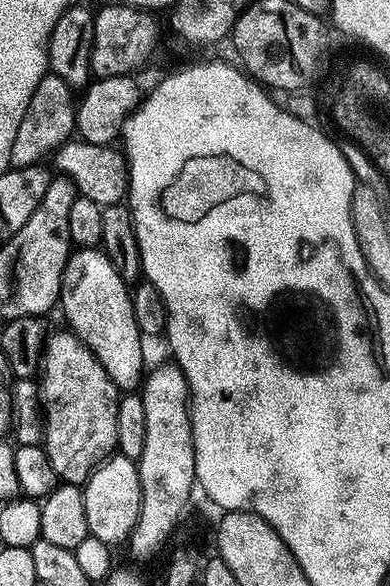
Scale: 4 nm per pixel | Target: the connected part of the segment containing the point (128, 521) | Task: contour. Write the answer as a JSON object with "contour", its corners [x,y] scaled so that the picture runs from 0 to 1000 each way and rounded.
{"contour":[[[308,773],[282,776],[256,797],[244,799],[233,816],[215,824],[213,836],[231,915],[282,930],[310,927],[318,920],[323,925],[356,889],[367,855],[349,788]]]}

